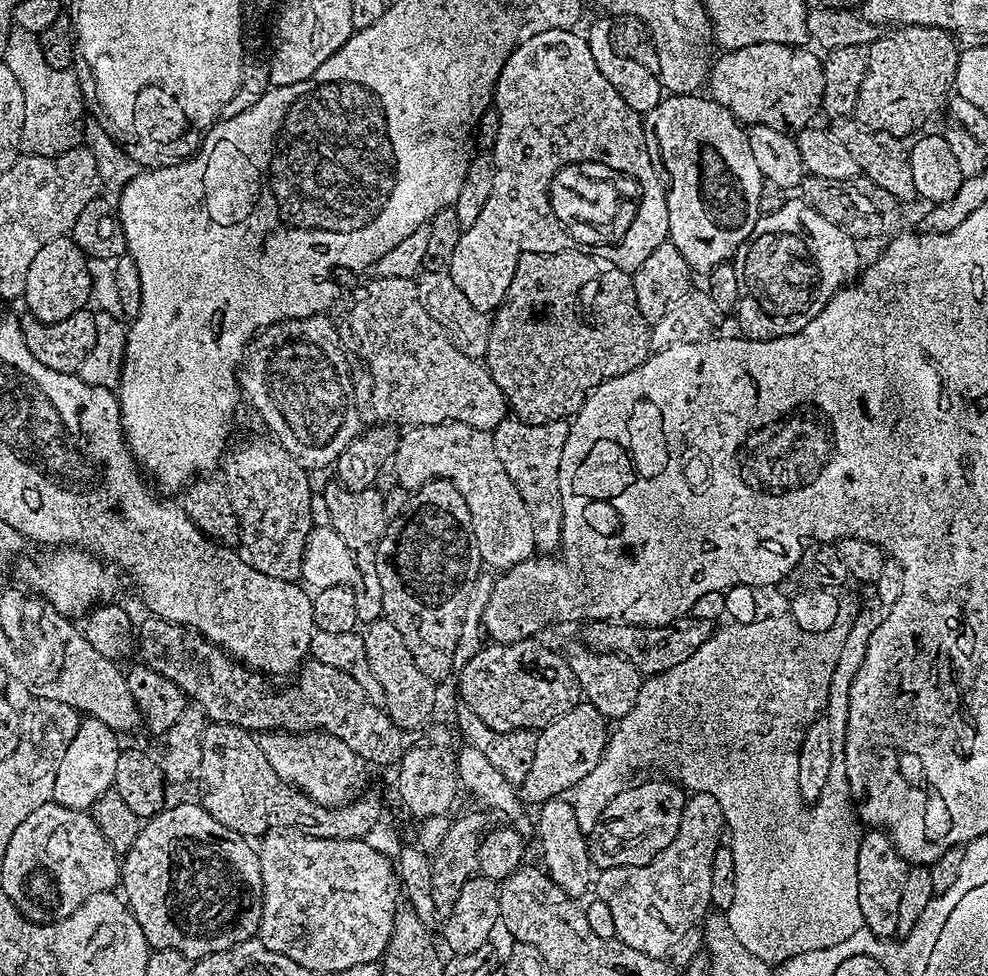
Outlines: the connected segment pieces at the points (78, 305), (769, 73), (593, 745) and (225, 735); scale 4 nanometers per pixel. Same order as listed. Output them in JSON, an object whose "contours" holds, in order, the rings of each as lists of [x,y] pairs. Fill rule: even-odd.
{"contours":[[[[59,236],[34,257],[30,270],[26,270],[26,282],[22,304],[28,307],[27,315],[42,324],[57,324],[70,314],[81,311],[89,303],[92,294],[90,264],[84,251],[68,236]],[[85,303],[85,304],[84,304]]],[[[762,42],[754,46],[744,46],[721,51],[720,57],[711,61],[706,77],[706,92],[728,110],[741,125],[761,124],[777,130],[799,130],[813,123],[812,115],[821,107],[824,99],[824,67],[821,57],[815,51],[807,52],[807,47]]],[[[581,702],[574,710],[562,714],[562,718],[539,729],[534,760],[530,762],[530,770],[526,770],[524,779],[518,784],[520,800],[528,806],[539,806],[548,800],[563,797],[578,782],[582,782],[582,778],[599,769],[602,764],[600,759],[605,759],[605,748],[610,741],[609,729],[604,727],[604,715],[594,705]]],[[[209,723],[200,734],[200,766],[198,769],[198,780],[200,776],[200,796],[199,804],[208,811],[210,815],[222,826],[226,826],[230,831],[236,832],[245,838],[260,838],[269,831],[275,820],[288,820],[291,816],[300,816],[300,820],[305,824],[305,829],[312,830],[316,820],[312,817],[312,812],[302,805],[296,804],[293,789],[278,778],[274,766],[266,758],[262,750],[259,739],[249,729],[240,728],[237,724]]]]}

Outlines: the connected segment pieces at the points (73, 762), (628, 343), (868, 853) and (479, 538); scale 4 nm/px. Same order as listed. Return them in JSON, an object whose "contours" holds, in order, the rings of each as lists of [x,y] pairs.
{"contours":[[[[91,718],[81,719],[56,767],[52,800],[67,808],[91,809],[92,803],[103,792],[112,788],[114,766],[118,766],[122,751],[122,745],[116,739],[117,733],[110,726],[106,726],[106,722]]],[[[584,250],[554,254],[527,252],[518,258],[508,299],[492,316],[490,346],[483,359],[492,381],[508,399],[515,419],[527,424],[549,424],[575,416],[598,385],[615,376],[630,374],[630,370],[648,361],[652,351],[650,321],[642,318],[638,310],[629,273],[614,266],[614,262]]],[[[867,831],[860,837],[858,850],[858,906],[862,909],[864,927],[881,938],[896,936],[898,905],[902,899],[902,886],[906,886],[909,865],[901,858],[888,833]]],[[[427,424],[417,428],[409,427],[408,432],[400,440],[396,448],[396,476],[399,487],[415,490],[434,480],[448,480],[455,486],[458,494],[466,500],[470,510],[472,523],[472,539],[475,551],[495,570],[505,570],[518,566],[522,562],[533,559],[536,552],[534,530],[530,530],[530,514],[526,514],[526,506],[520,500],[518,490],[506,470],[502,470],[502,462],[498,462],[498,454],[492,448],[491,435],[465,424]]]]}

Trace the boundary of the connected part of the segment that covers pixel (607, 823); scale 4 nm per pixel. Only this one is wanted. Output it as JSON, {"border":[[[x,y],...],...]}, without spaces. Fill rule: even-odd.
{"border":[[[648,780],[645,784],[633,783],[621,790],[602,810],[600,821],[586,836],[588,858],[595,867],[597,864],[597,869],[642,866],[649,864],[658,853],[666,850],[666,846],[676,837],[686,803],[685,789],[679,783],[671,783],[662,780]]]}

